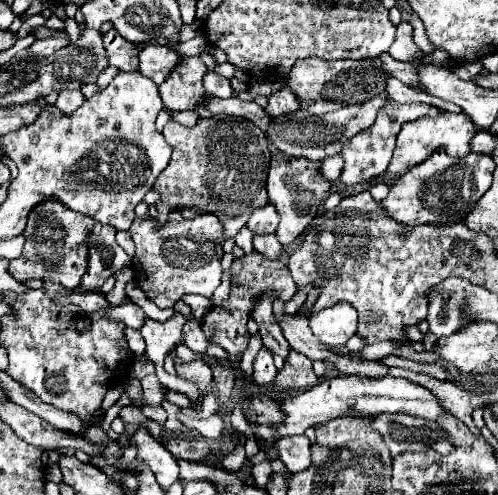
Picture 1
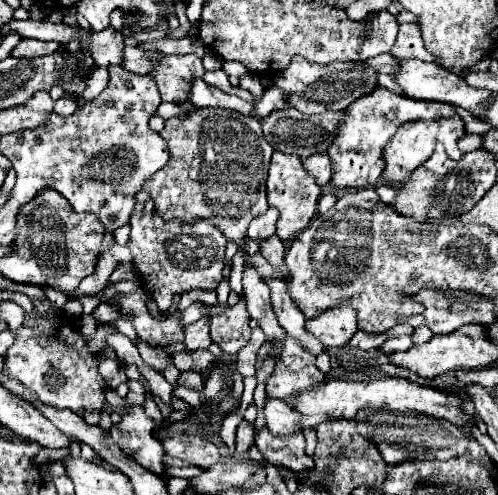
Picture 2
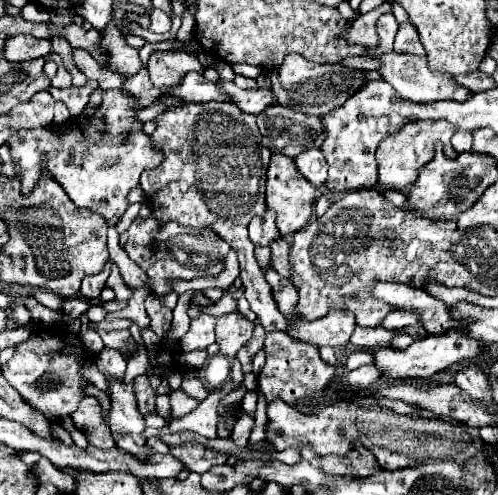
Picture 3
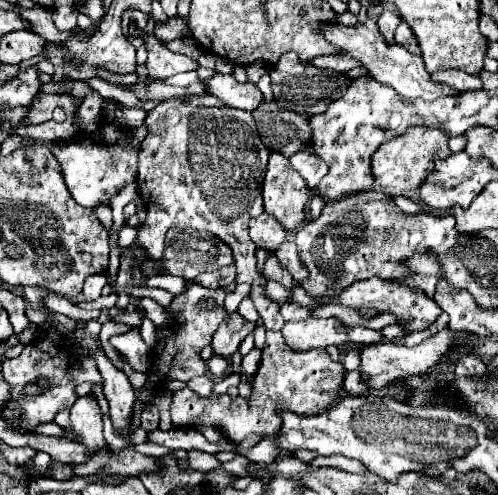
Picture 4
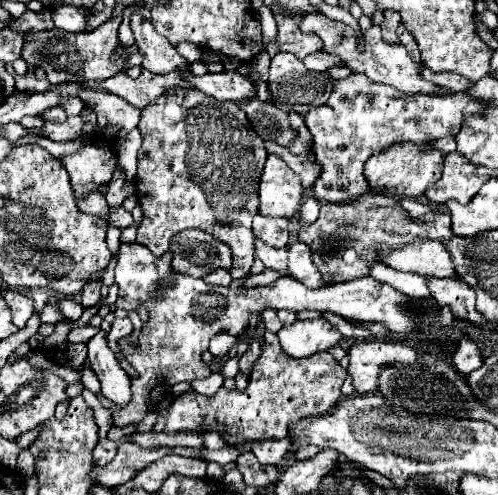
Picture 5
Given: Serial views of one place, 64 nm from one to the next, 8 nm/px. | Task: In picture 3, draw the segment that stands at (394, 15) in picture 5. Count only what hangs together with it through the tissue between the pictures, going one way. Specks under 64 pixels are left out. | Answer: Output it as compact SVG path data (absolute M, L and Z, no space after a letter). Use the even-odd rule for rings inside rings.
M382 14L376 22L376 32L378 32L378 46L376 52L384 54L384 52L392 52L392 44L394 44L394 36L398 32L398 22L394 18L394 14Z

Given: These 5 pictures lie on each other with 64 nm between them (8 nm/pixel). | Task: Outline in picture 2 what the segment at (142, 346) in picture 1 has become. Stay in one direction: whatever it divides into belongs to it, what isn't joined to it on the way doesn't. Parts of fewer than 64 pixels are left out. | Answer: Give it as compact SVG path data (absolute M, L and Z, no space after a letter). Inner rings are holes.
M119 318L116 320L115 324L119 332L125 334L135 345L137 345L138 335L131 321Z

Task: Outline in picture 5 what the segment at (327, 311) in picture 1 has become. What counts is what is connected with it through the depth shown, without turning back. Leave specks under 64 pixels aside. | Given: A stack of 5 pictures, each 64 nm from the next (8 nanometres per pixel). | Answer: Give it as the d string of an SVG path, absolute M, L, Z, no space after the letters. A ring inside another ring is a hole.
M298 320L278 332L284 352L292 358L312 356L338 344L344 336L326 320Z

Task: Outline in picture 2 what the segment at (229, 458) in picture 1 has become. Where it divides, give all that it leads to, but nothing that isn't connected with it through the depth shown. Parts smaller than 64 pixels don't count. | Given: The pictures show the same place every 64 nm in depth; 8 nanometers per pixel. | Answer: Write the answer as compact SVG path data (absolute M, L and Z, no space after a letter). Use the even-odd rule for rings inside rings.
M240 422L238 432L236 432L236 449L248 450L250 444L254 442L254 430L248 422Z

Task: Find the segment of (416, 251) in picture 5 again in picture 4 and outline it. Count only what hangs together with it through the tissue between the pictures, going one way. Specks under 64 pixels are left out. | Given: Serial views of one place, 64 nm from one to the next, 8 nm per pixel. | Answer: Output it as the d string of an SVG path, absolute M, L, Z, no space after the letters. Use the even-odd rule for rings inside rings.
M414 256L412 260L408 260L408 268L412 268L412 272L416 274L440 278L440 270L436 268L436 260L432 260L432 256Z

